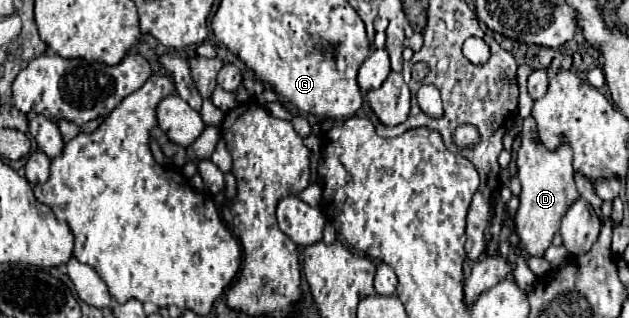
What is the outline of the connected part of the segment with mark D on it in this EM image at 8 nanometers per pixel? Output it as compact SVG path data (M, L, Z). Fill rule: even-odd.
M535 119L523 121L521 131L521 147L517 155L519 167L519 181L521 181L521 205L515 213L513 229L519 235L519 249L533 257L543 257L547 247L551 245L553 235L559 231L559 221L563 213L579 199L575 181L573 181L573 167L571 167L571 149L567 145L559 147L557 151L547 151L543 143L535 141L537 137L537 123Z

